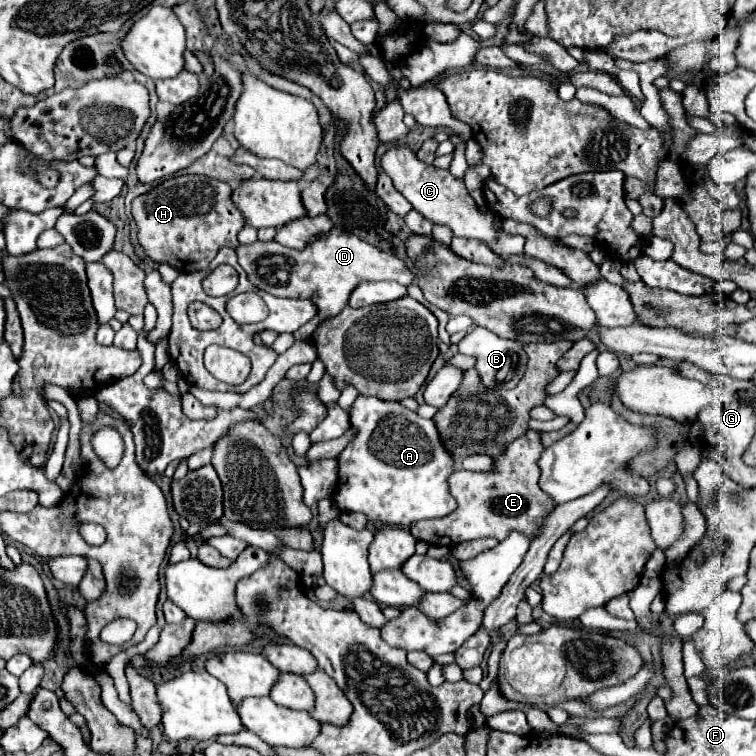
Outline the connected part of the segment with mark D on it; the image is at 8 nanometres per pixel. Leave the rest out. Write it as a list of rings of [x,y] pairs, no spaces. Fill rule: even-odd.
[[[331,229],[325,237],[315,243],[309,243],[305,249],[289,249],[279,245],[277,241],[255,241],[251,245],[239,245],[237,249],[239,265],[245,269],[247,279],[257,285],[259,289],[275,295],[275,297],[311,297],[315,305],[319,305],[319,313],[295,331],[295,339],[309,339],[315,327],[331,317],[337,315],[349,301],[349,293],[355,289],[359,281],[397,281],[401,285],[413,283],[413,273],[399,261],[393,253],[379,251],[377,247],[361,241],[355,235],[347,235],[339,229]]]

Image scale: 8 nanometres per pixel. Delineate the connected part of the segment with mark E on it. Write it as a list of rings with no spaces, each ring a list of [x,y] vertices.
[[[529,429],[523,437],[509,443],[507,451],[495,459],[493,473],[473,473],[459,469],[449,477],[449,491],[457,501],[457,511],[447,517],[417,521],[409,527],[411,535],[417,541],[429,545],[457,545],[463,541],[473,541],[479,537],[495,537],[503,541],[509,531],[521,531],[531,539],[537,537],[541,523],[555,509],[553,501],[539,489],[539,467],[537,459],[543,451],[539,433]]]

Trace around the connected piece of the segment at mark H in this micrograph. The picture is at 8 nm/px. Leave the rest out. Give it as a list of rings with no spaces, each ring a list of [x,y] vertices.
[[[205,175],[169,177],[149,193],[133,199],[133,221],[137,225],[137,241],[153,263],[165,263],[177,271],[205,271],[221,247],[237,247],[237,233],[245,225],[243,215],[231,203],[231,185]]]

